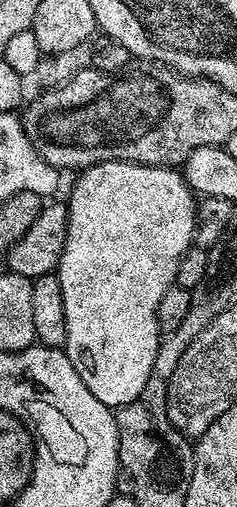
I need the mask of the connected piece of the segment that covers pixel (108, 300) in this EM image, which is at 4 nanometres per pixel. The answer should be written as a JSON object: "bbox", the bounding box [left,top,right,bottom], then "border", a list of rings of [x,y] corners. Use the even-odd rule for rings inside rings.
{"bbox":[56,162,196,408],"border":[[[97,162],[88,166],[77,175],[74,187],[68,197],[68,230],[64,240],[64,252],[58,261],[56,271],[60,280],[60,292],[64,292],[64,320],[68,324],[68,336],[64,347],[68,360],[72,360],[72,368],[84,380],[84,388],[100,400],[100,404],[111,408],[127,406],[144,392],[144,384],[148,384],[148,376],[152,376],[152,368],[156,364],[156,352],[160,341],[158,329],[158,309],[164,292],[168,292],[176,283],[176,272],[180,268],[180,260],[186,255],[194,240],[194,220],[196,217],[196,195],[186,183],[185,177],[177,169],[169,166],[143,166],[140,162]]]}

